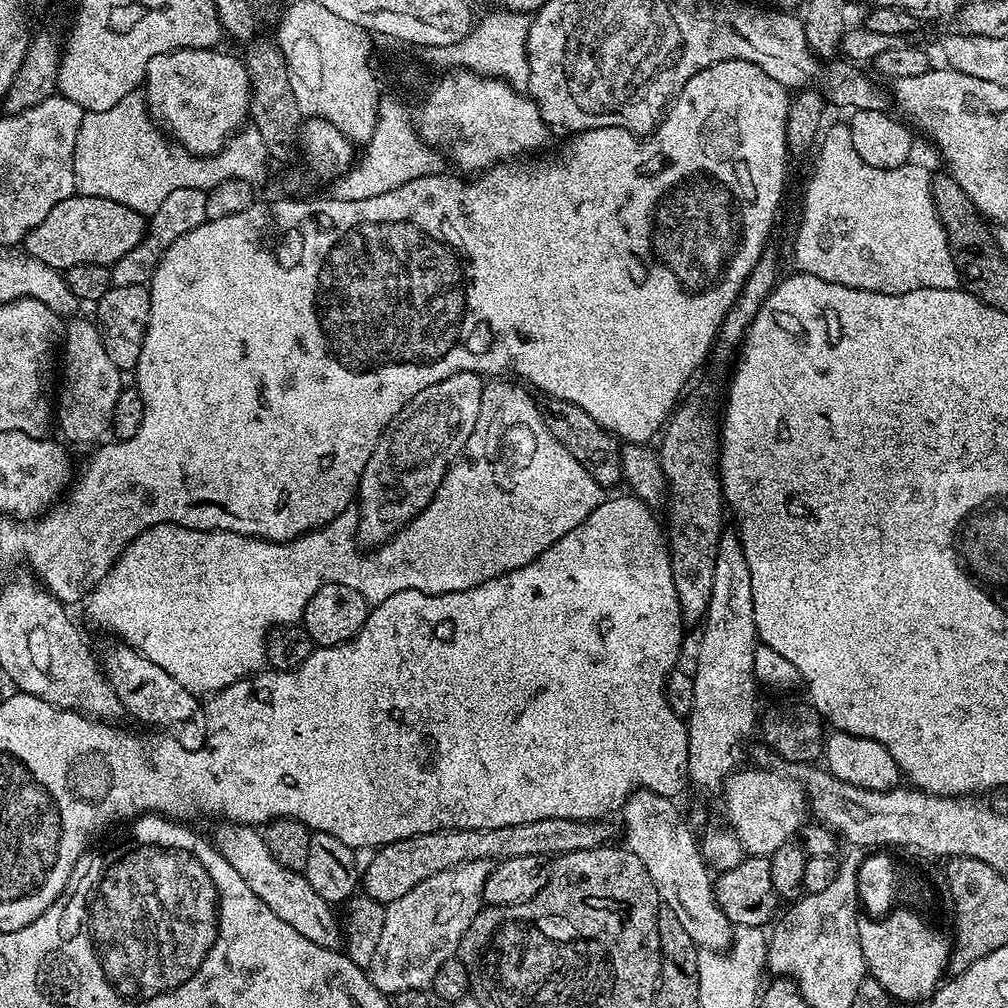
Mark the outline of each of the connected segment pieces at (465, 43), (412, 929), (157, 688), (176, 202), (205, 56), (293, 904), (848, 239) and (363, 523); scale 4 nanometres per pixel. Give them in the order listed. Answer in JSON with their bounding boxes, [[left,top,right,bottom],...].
[[448,10,532,90],[370,860,493,994],[102,642,197,724],[111,189,208,286],[146,48,252,156],[214,822,342,949],[794,123,961,294],[356,372,485,545]]

